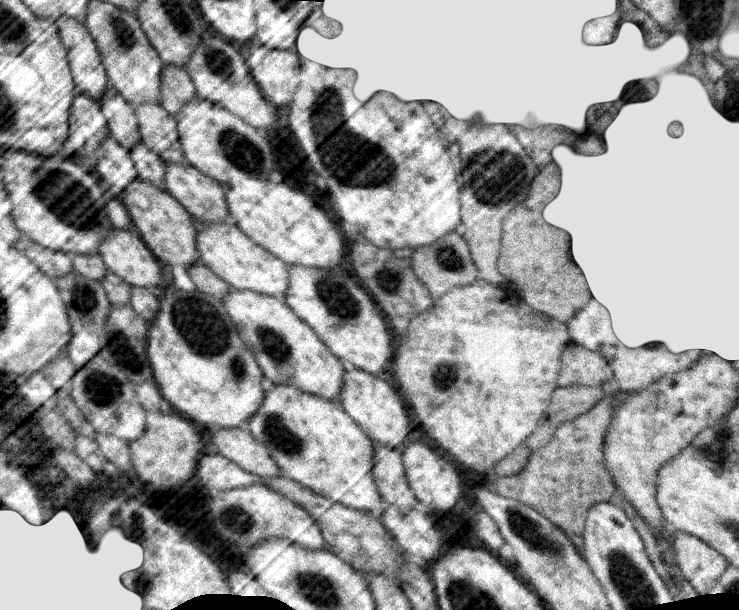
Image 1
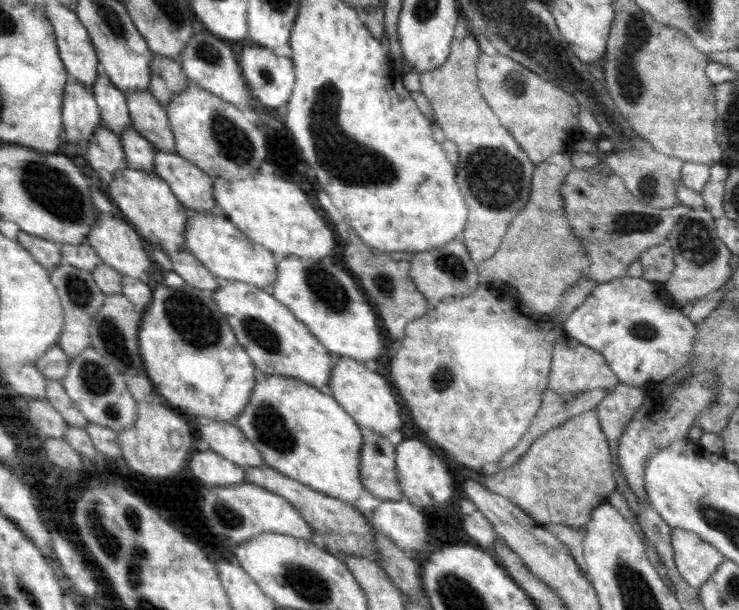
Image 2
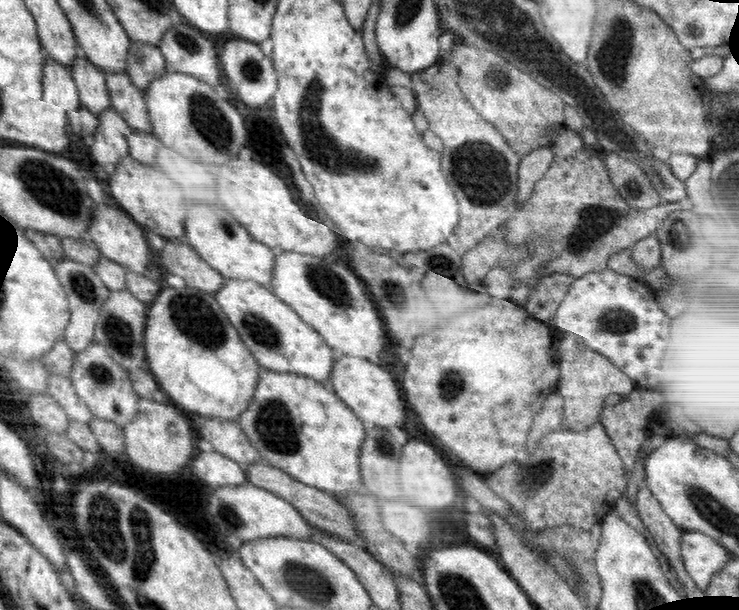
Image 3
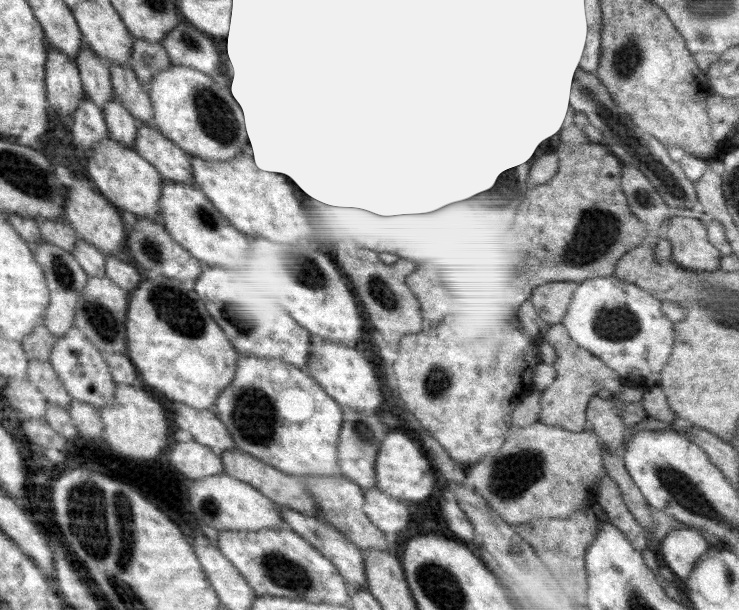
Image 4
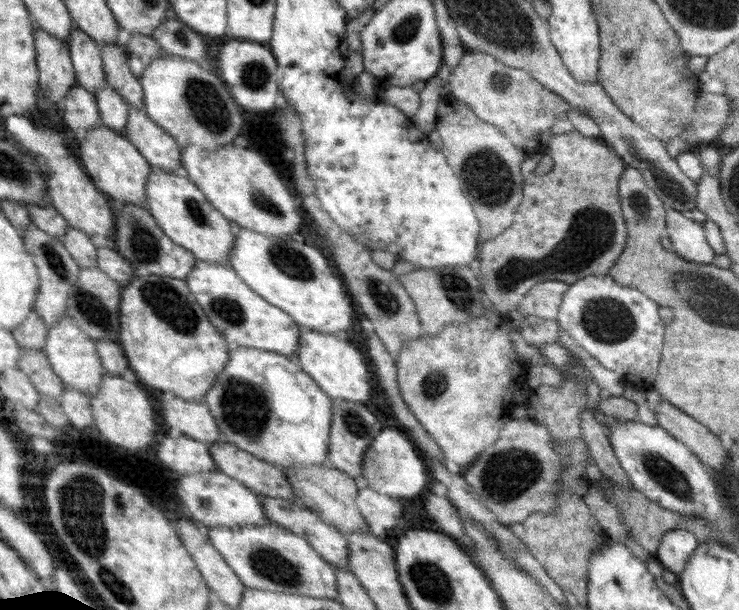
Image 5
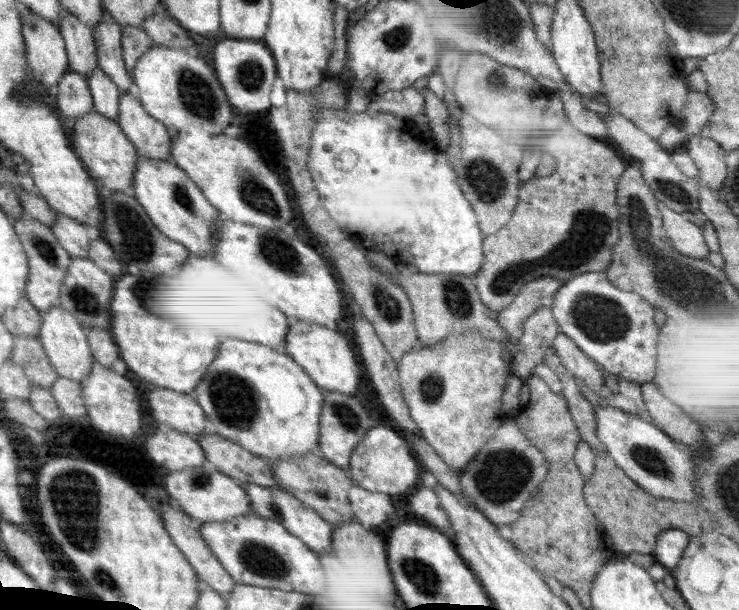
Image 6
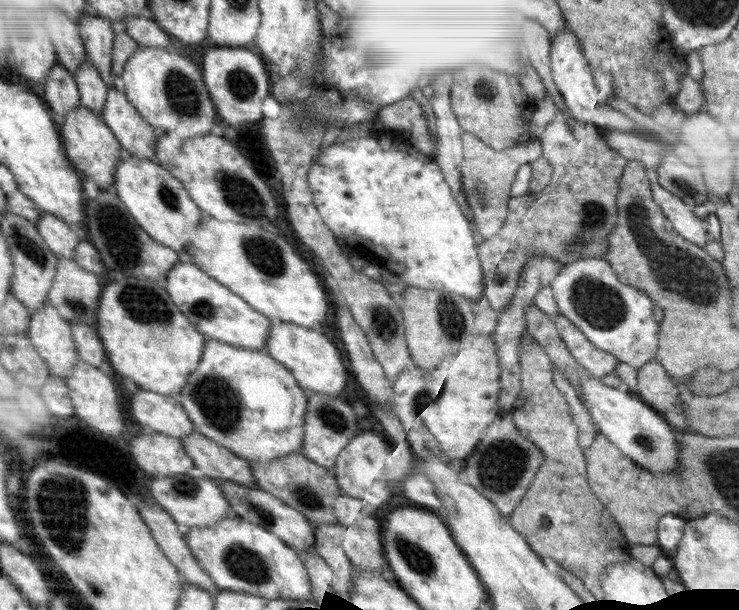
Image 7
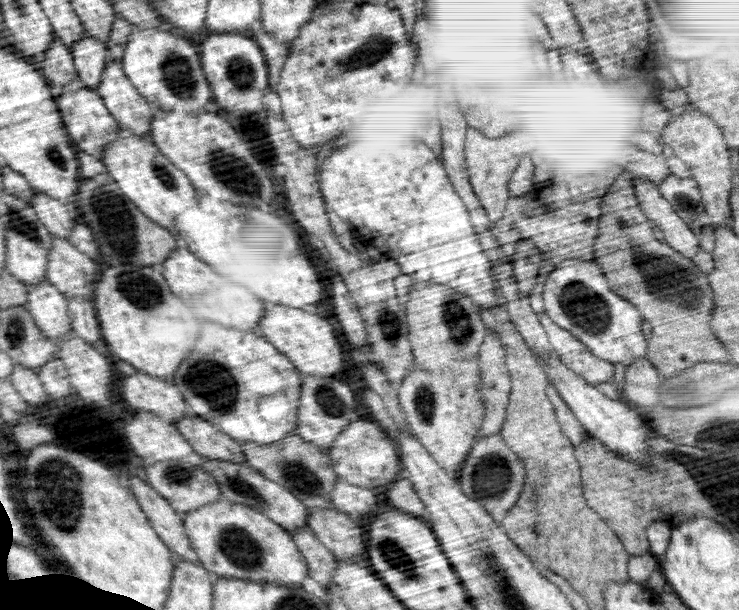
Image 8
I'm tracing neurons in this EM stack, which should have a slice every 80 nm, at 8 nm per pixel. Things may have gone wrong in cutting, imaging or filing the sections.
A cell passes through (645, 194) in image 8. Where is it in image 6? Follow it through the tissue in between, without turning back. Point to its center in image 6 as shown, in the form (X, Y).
(688, 240)

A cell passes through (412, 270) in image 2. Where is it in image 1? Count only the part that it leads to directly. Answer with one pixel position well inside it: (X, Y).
(447, 264)

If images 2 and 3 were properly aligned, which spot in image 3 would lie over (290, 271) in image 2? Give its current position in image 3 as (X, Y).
(303, 276)

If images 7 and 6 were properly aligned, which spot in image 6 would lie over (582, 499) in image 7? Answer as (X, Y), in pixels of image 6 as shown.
(577, 509)

